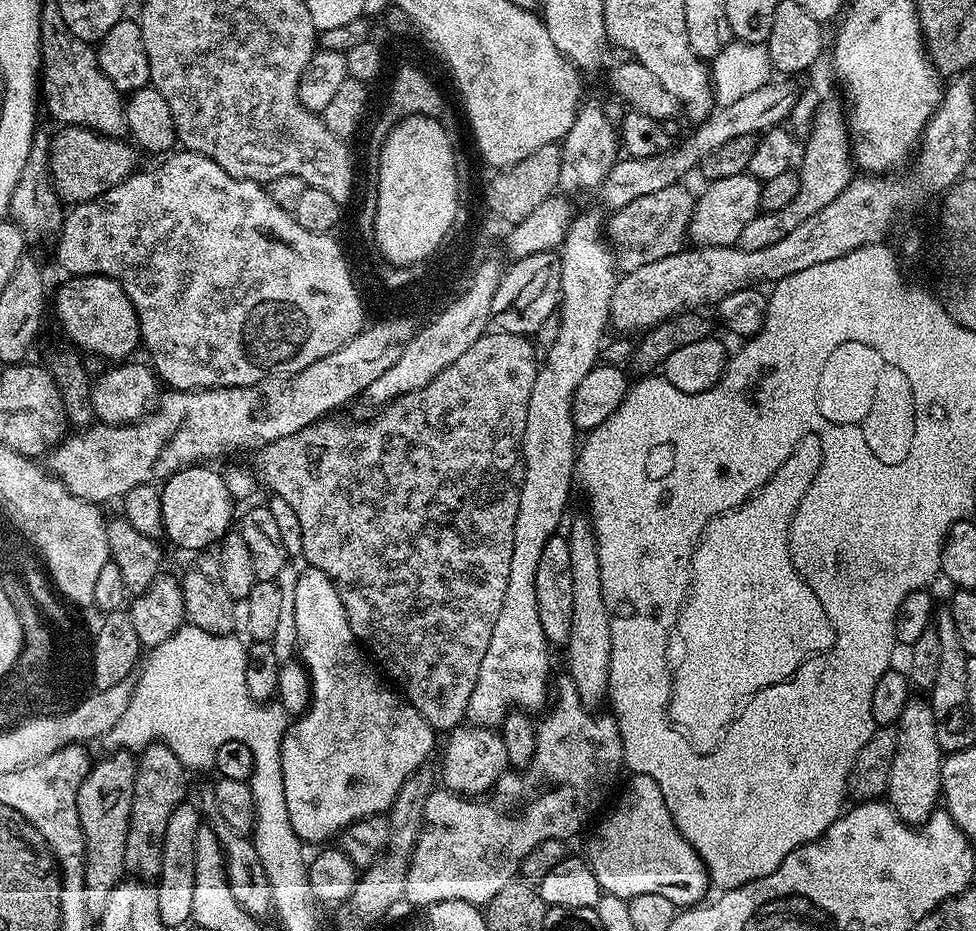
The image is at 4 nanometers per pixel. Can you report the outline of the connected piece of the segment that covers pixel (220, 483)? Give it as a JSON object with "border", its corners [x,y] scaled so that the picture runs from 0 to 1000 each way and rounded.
{"border":[[[198,501],[195,503],[189,503],[184,507],[178,508],[175,513],[172,516],[167,517],[166,523],[164,524],[164,534],[166,535],[166,561],[168,562],[168,576],[170,580],[173,580],[174,583],[177,584],[180,589],[190,589],[191,592],[197,593],[196,595],[205,595],[208,594],[210,591],[216,590],[213,589],[216,586],[224,585],[226,578],[236,568],[239,566],[240,563],[240,554],[238,559],[238,545],[240,545],[240,538],[238,532],[236,531],[236,526],[232,526],[232,518],[230,517],[228,510],[224,506],[220,507],[220,502],[217,501]]]}

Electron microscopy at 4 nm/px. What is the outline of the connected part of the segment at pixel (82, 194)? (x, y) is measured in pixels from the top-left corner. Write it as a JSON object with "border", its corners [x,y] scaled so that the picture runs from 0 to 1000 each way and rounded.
{"border":[[[75,133],[63,136],[60,140],[63,142],[58,146],[52,147],[53,156],[49,162],[49,169],[53,184],[53,198],[57,201],[57,207],[61,209],[61,214],[67,220],[77,221],[92,217],[96,213],[109,208],[109,204],[121,200],[130,189],[140,184],[139,166],[141,163],[130,149],[107,146],[102,142],[97,142],[91,137],[81,137]]]}

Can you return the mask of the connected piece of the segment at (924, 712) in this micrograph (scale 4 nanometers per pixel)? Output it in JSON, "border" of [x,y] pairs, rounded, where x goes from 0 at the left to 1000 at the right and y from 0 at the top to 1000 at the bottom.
{"border":[[[932,750],[916,781],[918,805],[916,818],[912,823],[912,840],[908,859],[925,879],[927,885],[942,887],[955,878],[965,859],[963,841],[968,809],[963,806],[954,755],[950,751]]]}

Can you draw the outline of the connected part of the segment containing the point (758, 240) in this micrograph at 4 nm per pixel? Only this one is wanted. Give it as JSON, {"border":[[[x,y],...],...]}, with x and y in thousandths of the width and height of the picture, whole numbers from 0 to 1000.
{"border":[[[841,106],[826,149],[828,151],[825,155],[823,151],[822,166],[818,172],[820,203],[818,208],[814,208],[814,217],[809,217],[809,221],[801,221],[801,226],[779,228],[768,238],[768,243],[760,247],[756,259],[756,265],[760,269],[781,269],[784,264],[805,256],[805,251],[809,251],[809,247],[816,246],[820,240],[826,238],[826,234],[850,221],[850,217],[855,217],[855,213],[859,213],[859,208],[863,208],[863,204],[867,204],[867,200],[875,191],[873,153],[864,115],[860,116],[852,107]]]}

